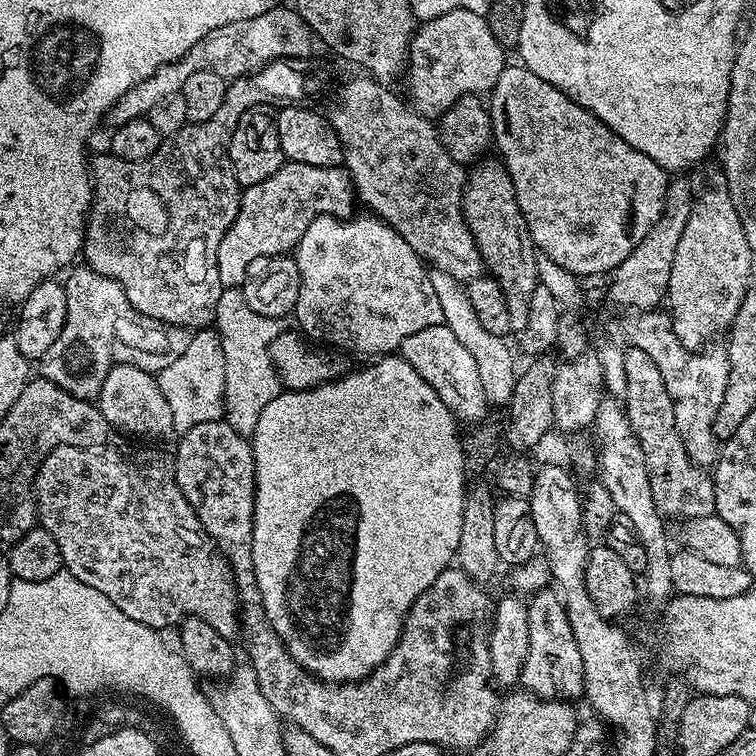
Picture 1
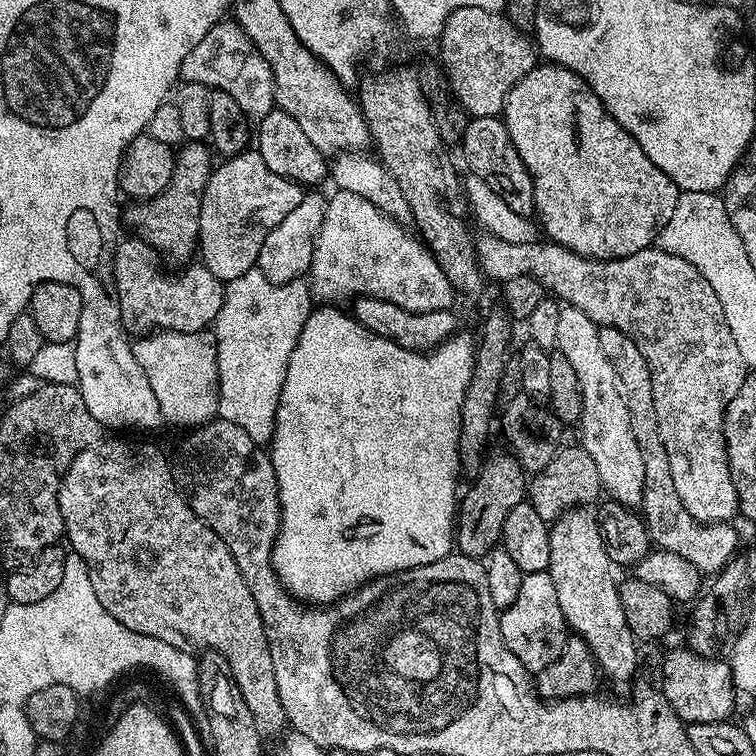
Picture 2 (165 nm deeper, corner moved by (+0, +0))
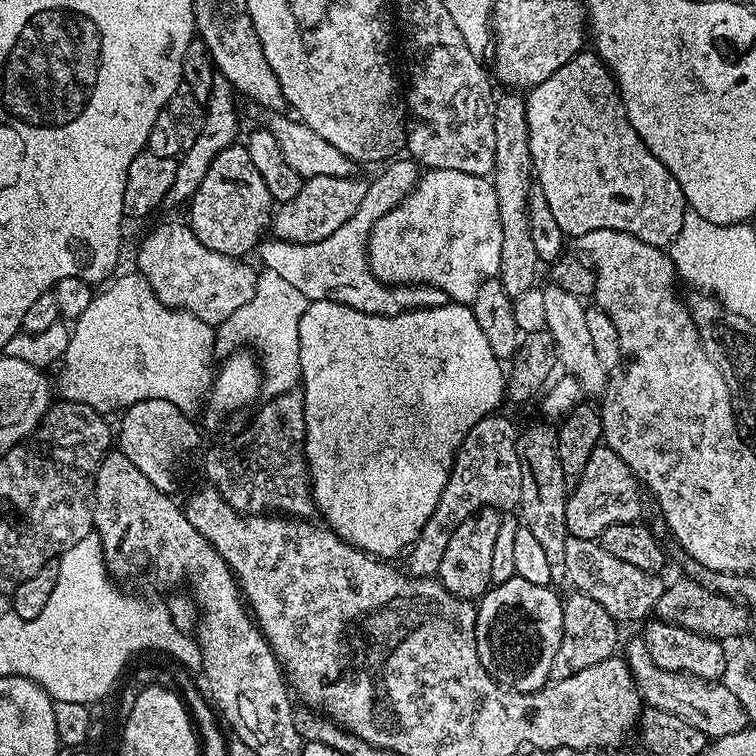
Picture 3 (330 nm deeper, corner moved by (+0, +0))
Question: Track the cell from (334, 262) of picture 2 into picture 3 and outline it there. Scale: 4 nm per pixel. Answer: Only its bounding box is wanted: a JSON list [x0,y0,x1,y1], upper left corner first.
[368,168,502,305]

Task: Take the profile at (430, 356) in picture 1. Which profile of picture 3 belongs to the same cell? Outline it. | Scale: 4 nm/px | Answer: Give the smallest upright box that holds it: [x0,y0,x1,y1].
[258,158,449,316]

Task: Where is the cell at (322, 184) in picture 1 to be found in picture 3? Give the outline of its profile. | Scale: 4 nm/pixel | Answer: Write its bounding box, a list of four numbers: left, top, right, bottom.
[190,142,274,258]

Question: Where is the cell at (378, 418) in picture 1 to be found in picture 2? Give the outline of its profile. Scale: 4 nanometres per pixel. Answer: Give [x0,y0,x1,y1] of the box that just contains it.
[270,306,476,606]

